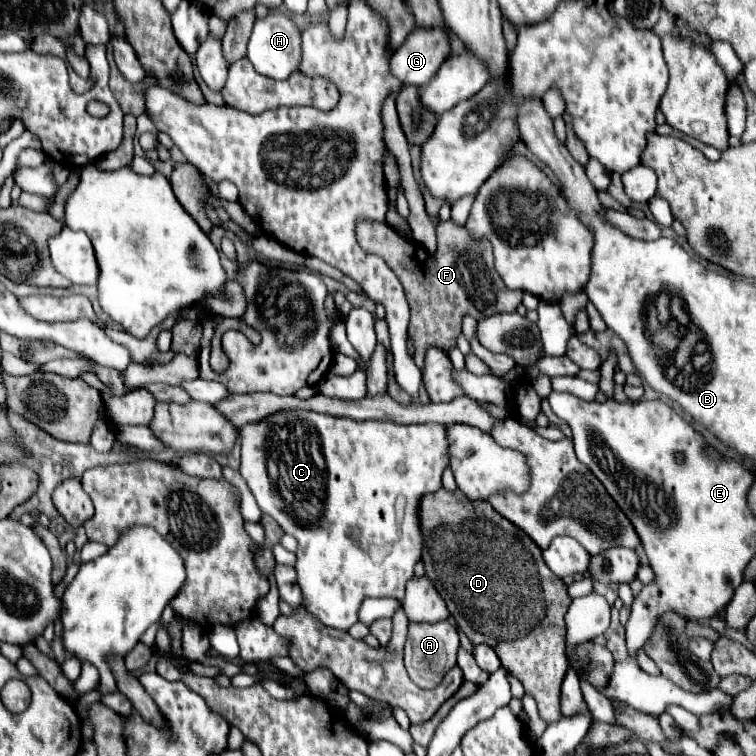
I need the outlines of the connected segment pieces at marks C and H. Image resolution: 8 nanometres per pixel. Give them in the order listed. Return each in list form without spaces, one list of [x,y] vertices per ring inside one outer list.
[[[280,410],[278,414],[270,414],[270,418],[264,418],[262,422],[250,422],[240,428],[242,434],[242,466],[240,474],[246,480],[250,492],[254,494],[260,510],[268,516],[272,516],[284,534],[290,534],[298,540],[296,548],[296,572],[298,572],[298,586],[302,590],[302,608],[314,618],[318,618],[324,626],[348,630],[354,622],[358,622],[358,606],[366,598],[404,598],[404,586],[414,576],[414,566],[422,558],[422,530],[420,530],[420,500],[426,494],[438,492],[442,488],[442,472],[450,464],[450,458],[446,458],[446,426],[442,424],[410,424],[400,426],[394,422],[382,422],[382,420],[352,420],[352,418],[338,418],[330,414],[320,414],[312,410]]]
[[[272,10],[266,18],[262,18],[254,24],[246,58],[252,62],[256,72],[276,78],[276,80],[286,80],[286,78],[290,78],[290,74],[300,72],[300,60],[302,60],[300,34],[302,34],[300,28],[288,16]]]

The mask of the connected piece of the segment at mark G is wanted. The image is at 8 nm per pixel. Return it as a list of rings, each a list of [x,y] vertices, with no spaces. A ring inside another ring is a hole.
[[[414,28],[406,42],[394,50],[390,70],[404,84],[426,86],[450,56],[450,40],[444,28]]]

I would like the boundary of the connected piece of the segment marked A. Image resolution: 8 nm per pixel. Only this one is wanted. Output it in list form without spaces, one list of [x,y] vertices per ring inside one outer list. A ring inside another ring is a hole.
[[[450,620],[436,622],[436,624],[428,624],[428,622],[410,622],[410,624],[416,624],[416,626],[412,630],[408,628],[408,640],[406,640],[406,652],[404,652],[406,670],[408,670],[408,676],[420,688],[432,690],[442,682],[446,670],[454,668],[456,664],[456,652],[460,648],[458,630]]]

